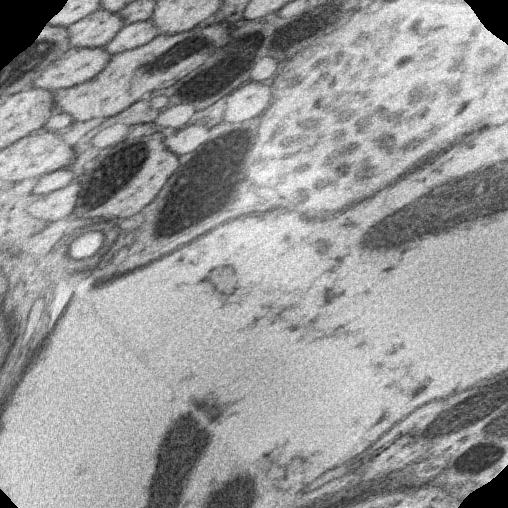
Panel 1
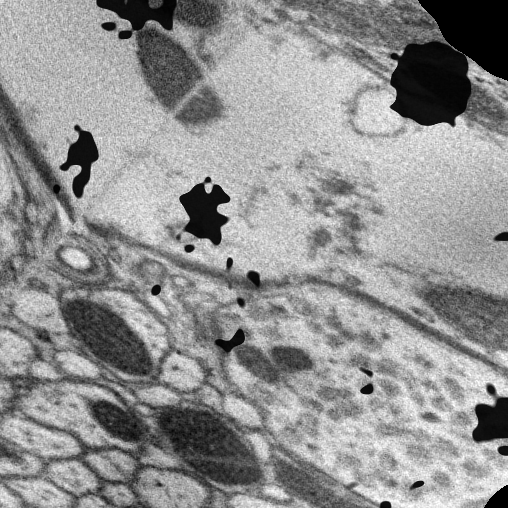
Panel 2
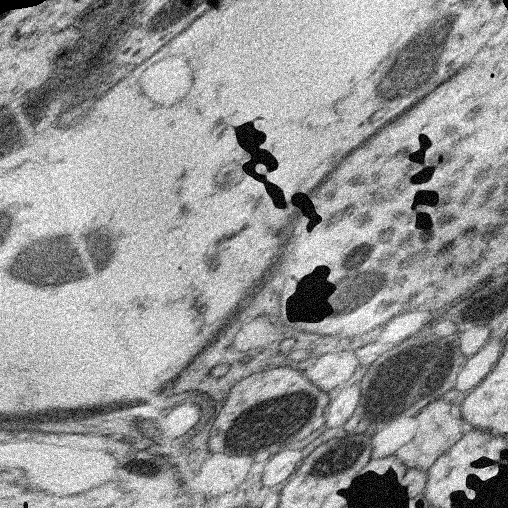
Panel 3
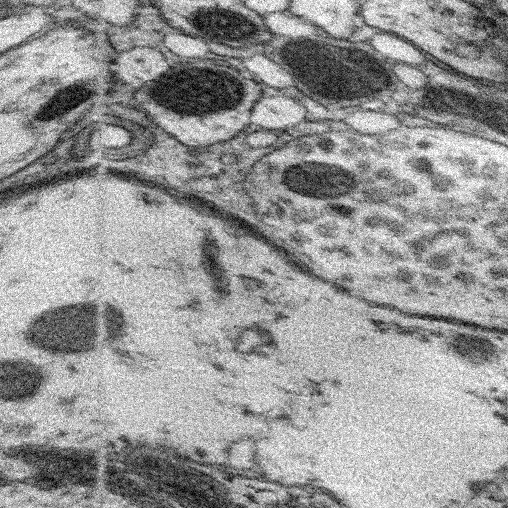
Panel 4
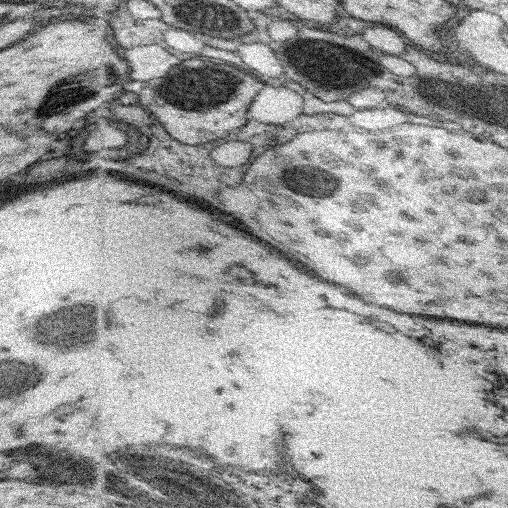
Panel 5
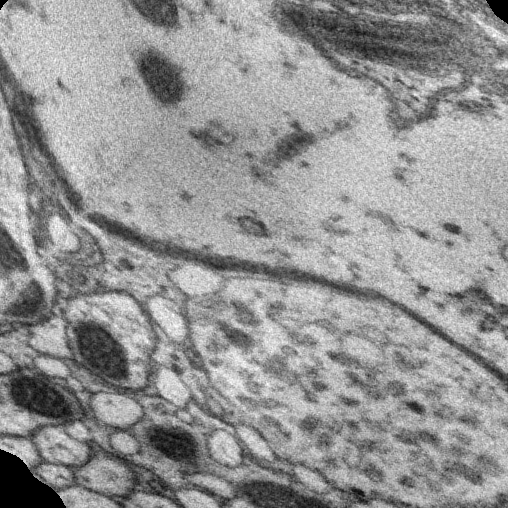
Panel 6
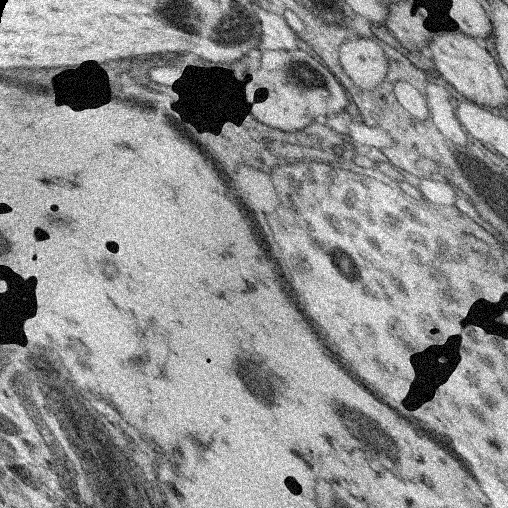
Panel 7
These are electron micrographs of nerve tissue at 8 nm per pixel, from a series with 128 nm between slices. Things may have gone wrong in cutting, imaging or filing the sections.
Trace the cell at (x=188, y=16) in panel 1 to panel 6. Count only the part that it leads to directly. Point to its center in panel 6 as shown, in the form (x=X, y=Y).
(x=105, y=475)

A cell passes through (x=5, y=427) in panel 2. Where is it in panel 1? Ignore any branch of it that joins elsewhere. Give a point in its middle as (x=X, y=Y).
(x=78, y=64)

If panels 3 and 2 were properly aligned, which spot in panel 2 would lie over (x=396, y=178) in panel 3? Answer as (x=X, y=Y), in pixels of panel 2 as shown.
(x=379, y=356)

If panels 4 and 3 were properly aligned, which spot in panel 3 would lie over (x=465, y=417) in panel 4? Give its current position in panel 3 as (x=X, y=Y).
(x=376, y=17)

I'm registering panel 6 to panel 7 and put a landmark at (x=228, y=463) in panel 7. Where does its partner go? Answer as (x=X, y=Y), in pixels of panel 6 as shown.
(x=443, y=163)

